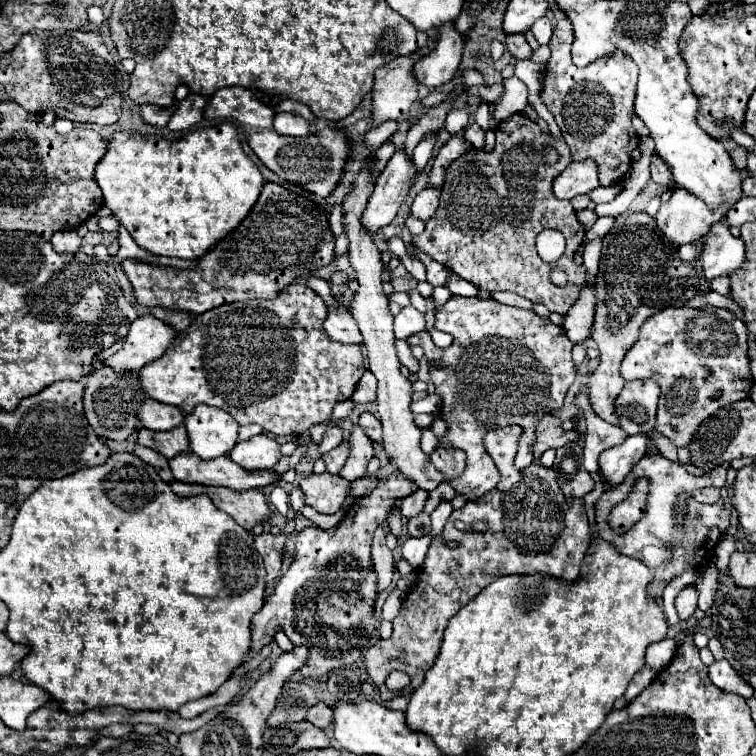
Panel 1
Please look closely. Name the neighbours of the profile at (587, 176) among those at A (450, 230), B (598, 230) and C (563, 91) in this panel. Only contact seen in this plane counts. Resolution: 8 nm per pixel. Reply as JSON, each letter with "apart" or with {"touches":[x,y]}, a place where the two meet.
{"A":{"touches":[553,181]},"B":"apart","C":{"touches":[596,165]}}

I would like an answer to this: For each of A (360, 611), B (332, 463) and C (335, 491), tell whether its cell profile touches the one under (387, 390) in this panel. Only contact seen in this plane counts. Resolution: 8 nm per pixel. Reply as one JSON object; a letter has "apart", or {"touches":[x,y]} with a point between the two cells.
{"A":{"touches":[409,477]},"B":"apart","C":"apart"}

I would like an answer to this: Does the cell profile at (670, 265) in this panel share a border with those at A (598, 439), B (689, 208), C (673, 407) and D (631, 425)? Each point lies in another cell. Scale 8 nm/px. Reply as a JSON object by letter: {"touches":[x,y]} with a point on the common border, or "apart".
{"A":{"touches":[594,410]},"B":{"touches":[663,234]},"C":{"touches":[638,336]},"D":{"touches":[614,404]}}

